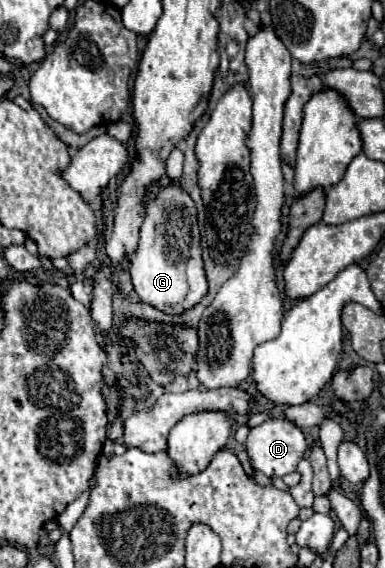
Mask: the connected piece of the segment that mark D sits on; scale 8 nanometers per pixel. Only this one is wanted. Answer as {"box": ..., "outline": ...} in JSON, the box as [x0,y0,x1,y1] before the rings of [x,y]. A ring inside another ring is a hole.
{"box":[246,417,308,477],"outline":[[[272,417],[266,423],[252,427],[248,435],[248,443],[246,443],[246,451],[248,451],[252,467],[262,471],[268,477],[284,477],[296,471],[296,465],[306,455],[306,449],[308,449],[308,443],[302,431],[284,417]]]}

